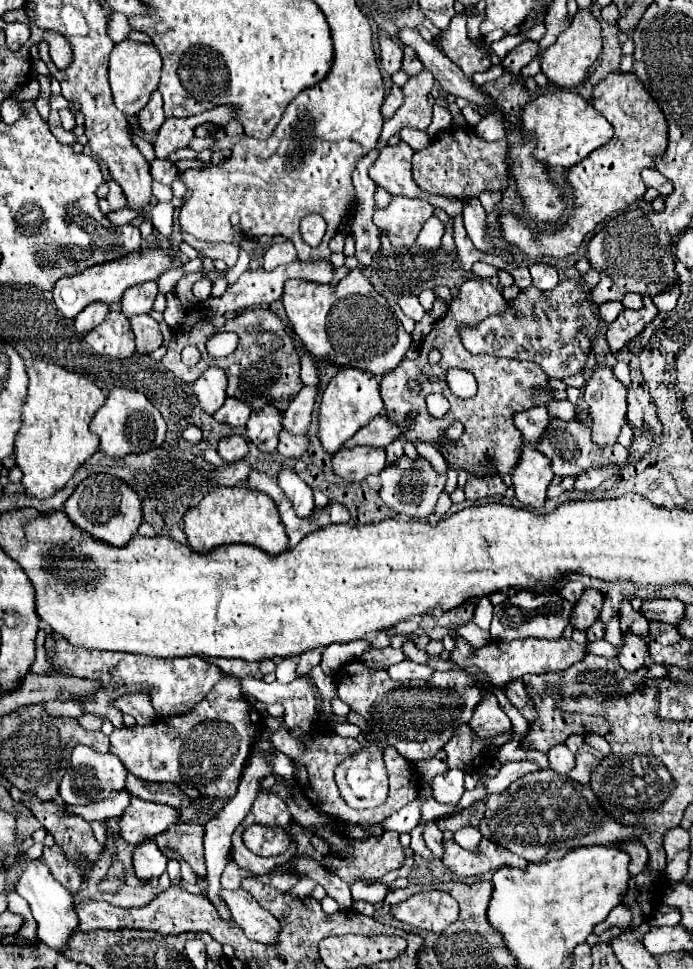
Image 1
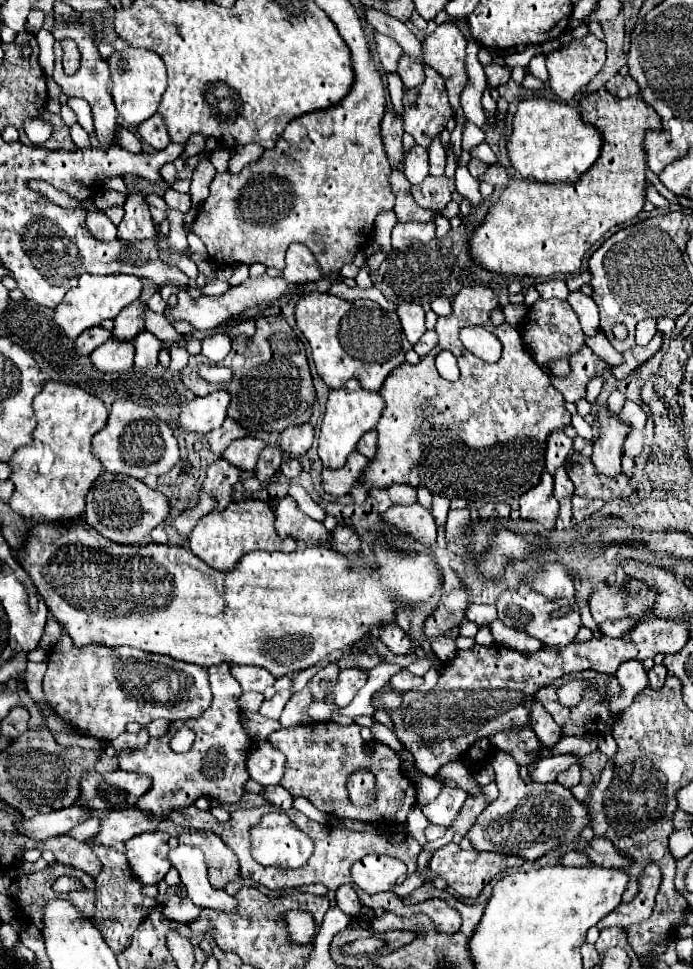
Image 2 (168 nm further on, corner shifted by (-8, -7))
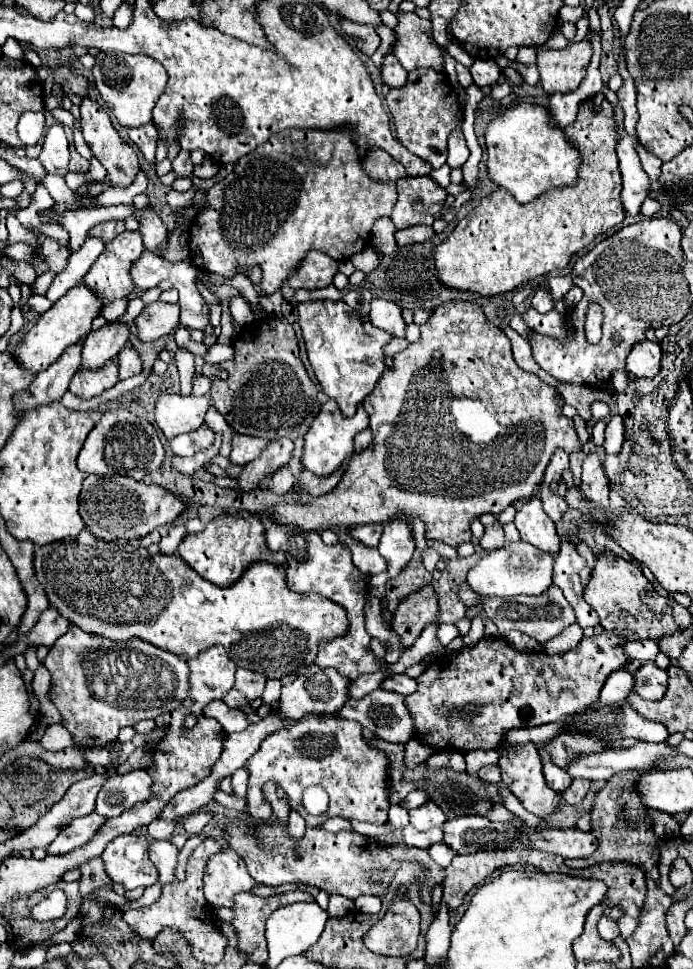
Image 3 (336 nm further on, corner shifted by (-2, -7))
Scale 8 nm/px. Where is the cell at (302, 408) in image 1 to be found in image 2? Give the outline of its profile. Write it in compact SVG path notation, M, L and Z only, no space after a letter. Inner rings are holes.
M303 423L299 427L291 427L277 437L277 445L281 451L291 451L295 455L305 455L313 443L313 425Z

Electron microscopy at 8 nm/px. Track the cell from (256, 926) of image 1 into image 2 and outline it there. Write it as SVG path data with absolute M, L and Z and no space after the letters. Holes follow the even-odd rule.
M177 845L175 849L169 851L169 861L171 861L171 867L179 871L181 883L187 887L189 899L195 905L209 907L209 909L221 909L221 911L235 911L237 901L225 891L213 889L209 885L201 849L189 847L189 845Z

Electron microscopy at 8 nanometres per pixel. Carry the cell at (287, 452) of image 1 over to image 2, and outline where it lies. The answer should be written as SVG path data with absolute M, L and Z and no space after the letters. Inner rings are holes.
M291 459L291 461L285 461L281 465L281 473L287 477L287 479L295 479L299 473L301 473L301 465L297 459Z

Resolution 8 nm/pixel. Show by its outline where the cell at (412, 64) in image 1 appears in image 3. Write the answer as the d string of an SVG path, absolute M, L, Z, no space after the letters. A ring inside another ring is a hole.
M393 53L385 55L381 75L383 75L383 83L389 87L403 87L403 83L407 83L407 71L399 63L399 59L395 59Z

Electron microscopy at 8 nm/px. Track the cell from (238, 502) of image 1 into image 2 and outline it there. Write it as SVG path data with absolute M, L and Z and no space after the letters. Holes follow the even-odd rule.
M233 501L229 503L221 513L209 513L205 515L197 527L189 535L189 549L203 559L209 567L217 571L231 571L235 569L237 561L255 549L265 549L265 551L295 551L297 543L293 539L281 539L277 537L277 531L273 527L275 513L265 501Z

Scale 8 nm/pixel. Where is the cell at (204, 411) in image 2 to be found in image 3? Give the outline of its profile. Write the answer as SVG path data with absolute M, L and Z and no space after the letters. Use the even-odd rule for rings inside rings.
M161 395L155 403L157 427L167 435L167 439L177 437L187 431L195 431L205 423L205 413L209 409L209 399L203 397L183 397L183 395Z

